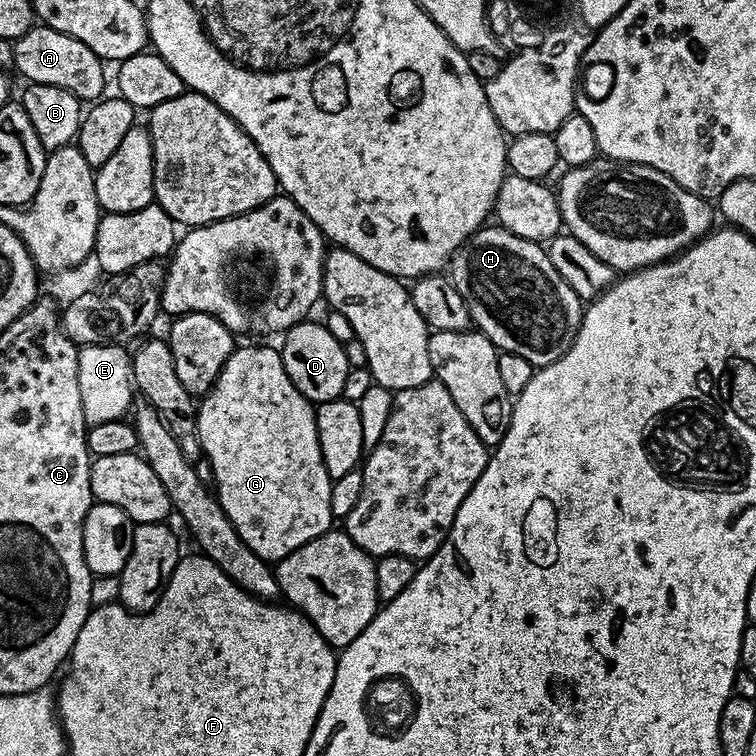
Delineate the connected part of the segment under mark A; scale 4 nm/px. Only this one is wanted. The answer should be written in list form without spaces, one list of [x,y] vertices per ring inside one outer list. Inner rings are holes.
[[[33,26],[30,31],[15,40],[12,49],[15,71],[20,71],[25,76],[25,81],[70,90],[70,94],[74,94],[82,102],[96,102],[105,95],[105,61],[96,56],[94,50],[90,50],[90,46],[78,42],[78,38],[70,34],[62,34],[53,28]]]

